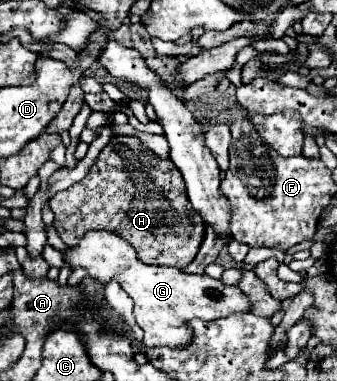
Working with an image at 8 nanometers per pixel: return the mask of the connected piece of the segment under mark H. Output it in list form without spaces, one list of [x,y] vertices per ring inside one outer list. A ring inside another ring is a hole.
[[[136,136],[112,138],[110,144],[100,152],[98,162],[92,166],[90,174],[68,190],[58,192],[50,200],[50,210],[56,216],[54,228],[66,244],[74,244],[88,230],[107,230],[128,240],[144,264],[156,266],[186,268],[198,254],[206,232],[206,222],[202,222],[202,216],[190,206],[182,174],[178,174],[176,166],[170,160],[156,156]]]

